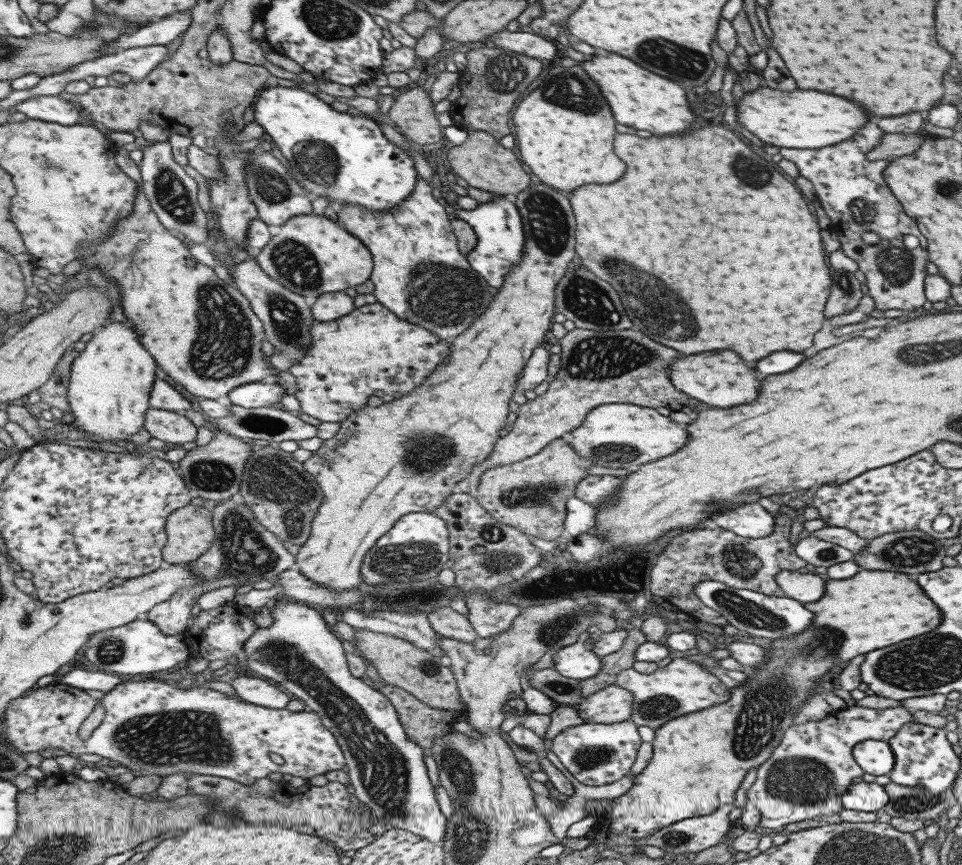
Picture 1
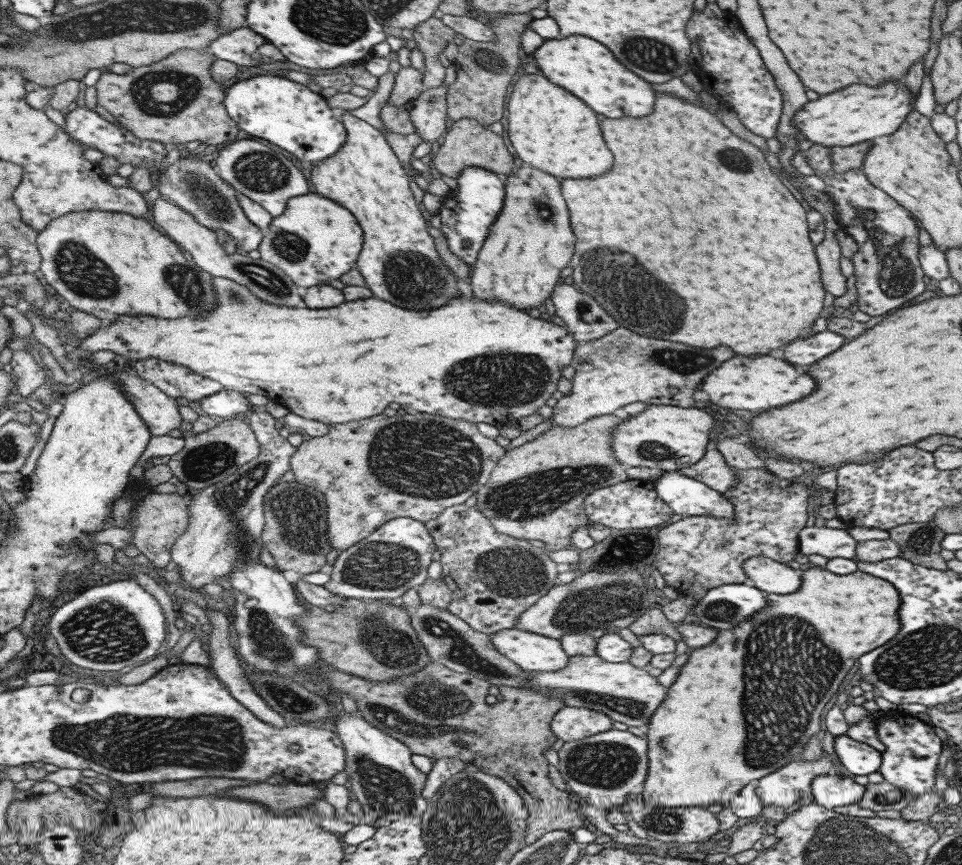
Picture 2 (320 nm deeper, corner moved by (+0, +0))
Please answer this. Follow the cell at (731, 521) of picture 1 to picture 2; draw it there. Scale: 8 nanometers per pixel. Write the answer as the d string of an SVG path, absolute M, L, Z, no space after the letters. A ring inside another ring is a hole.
M664 471L652 483L657 496L673 514L735 519L732 504L721 493L679 471Z

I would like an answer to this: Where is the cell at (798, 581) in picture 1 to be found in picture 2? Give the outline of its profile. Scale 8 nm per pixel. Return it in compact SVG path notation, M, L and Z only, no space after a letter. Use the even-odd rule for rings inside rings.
M764 556L746 558L741 563L741 568L746 576L744 582L767 594L789 594L790 592L795 592L795 590L799 588L799 574L802 572L801 568L791 569L788 565L775 562Z

